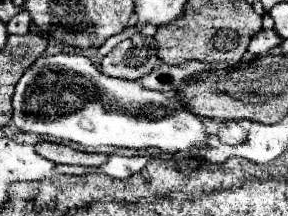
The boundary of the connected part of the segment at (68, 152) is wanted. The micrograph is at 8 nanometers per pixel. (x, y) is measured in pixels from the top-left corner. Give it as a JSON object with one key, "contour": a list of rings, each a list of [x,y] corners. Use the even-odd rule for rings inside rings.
{"contour":[[[36,143],[36,153],[44,159],[50,159],[54,163],[66,163],[66,165],[84,165],[84,167],[98,167],[106,163],[106,155],[92,155],[92,153],[82,153],[76,151],[68,145],[58,145],[58,143]]]}

